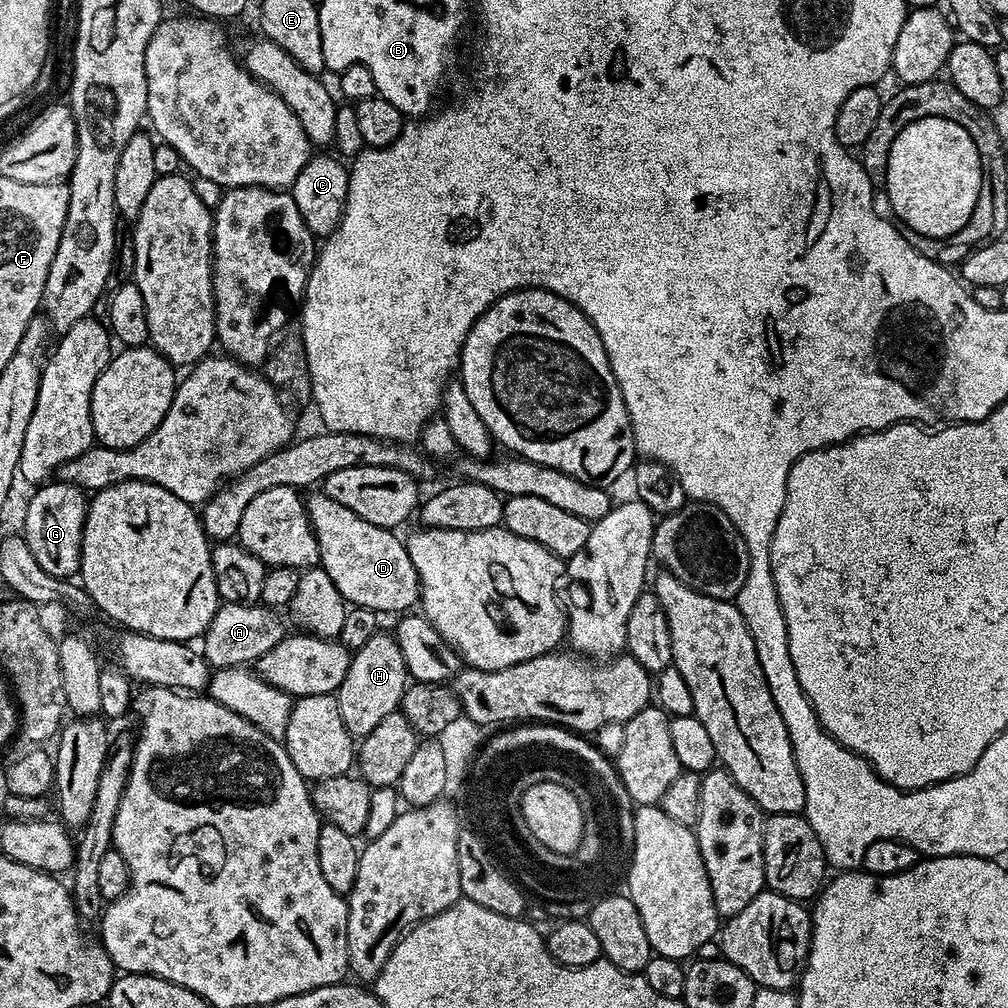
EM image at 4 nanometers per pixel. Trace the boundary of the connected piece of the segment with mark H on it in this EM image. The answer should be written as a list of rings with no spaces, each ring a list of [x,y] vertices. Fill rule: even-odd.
[[[377,630],[360,648],[352,652],[350,670],[342,678],[342,686],[335,692],[338,710],[342,710],[342,722],[353,738],[363,738],[386,718],[386,714],[397,711],[400,699],[410,683],[406,658],[398,646],[395,635]]]

